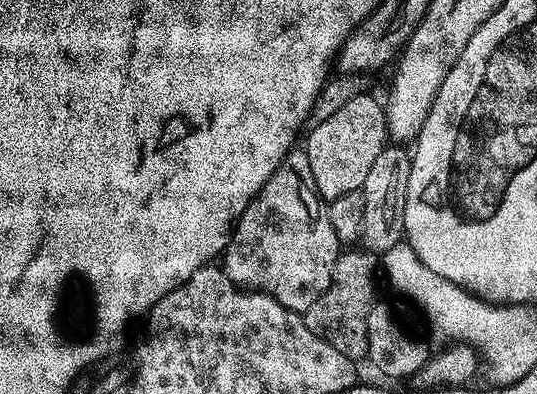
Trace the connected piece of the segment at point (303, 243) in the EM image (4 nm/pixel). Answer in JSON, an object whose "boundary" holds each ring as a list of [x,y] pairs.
{"boundary":[[[291,149],[276,173],[260,189],[260,193],[244,209],[242,216],[230,232],[230,242],[224,252],[224,270],[233,283],[248,291],[260,291],[270,295],[280,305],[304,313],[320,296],[325,295],[332,281],[332,269],[340,254],[336,229],[332,229],[330,208],[318,194],[312,181],[312,169],[308,165],[305,150]]]}

